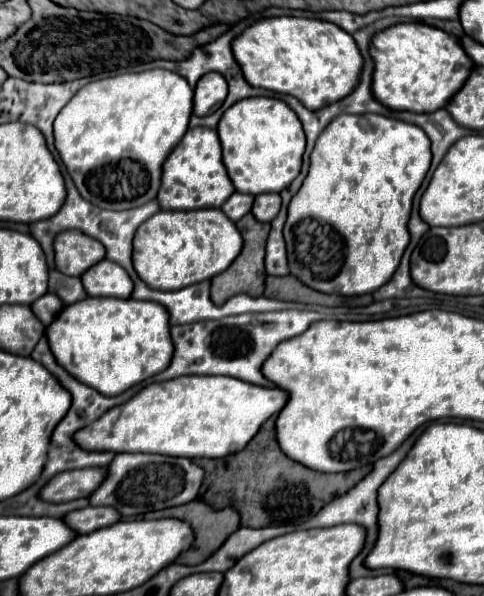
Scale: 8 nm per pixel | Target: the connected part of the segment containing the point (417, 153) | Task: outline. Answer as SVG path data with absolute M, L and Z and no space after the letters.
M366 113L366 115L340 115L336 117L320 135L320 139L316 141L316 147L310 155L310 171L300 187L300 191L292 197L290 207L288 207L288 219L284 225L284 237L286 237L286 249L288 249L288 263L290 263L290 273L294 277L298 277L304 285L316 289L326 294L336 294L343 297L354 297L366 295L366 293L374 293L376 289L380 289L384 283L388 283L388 279L392 279L402 253L406 251L408 243L410 243L410 233L408 233L408 221L410 221L410 211L412 211L412 199L416 195L416 191L420 189L428 169L430 169L430 161L432 161L432 153L430 153L430 139L428 135L412 125L412 123L404 123L404 121L394 121L390 117L384 115L374 115L374 113Z

